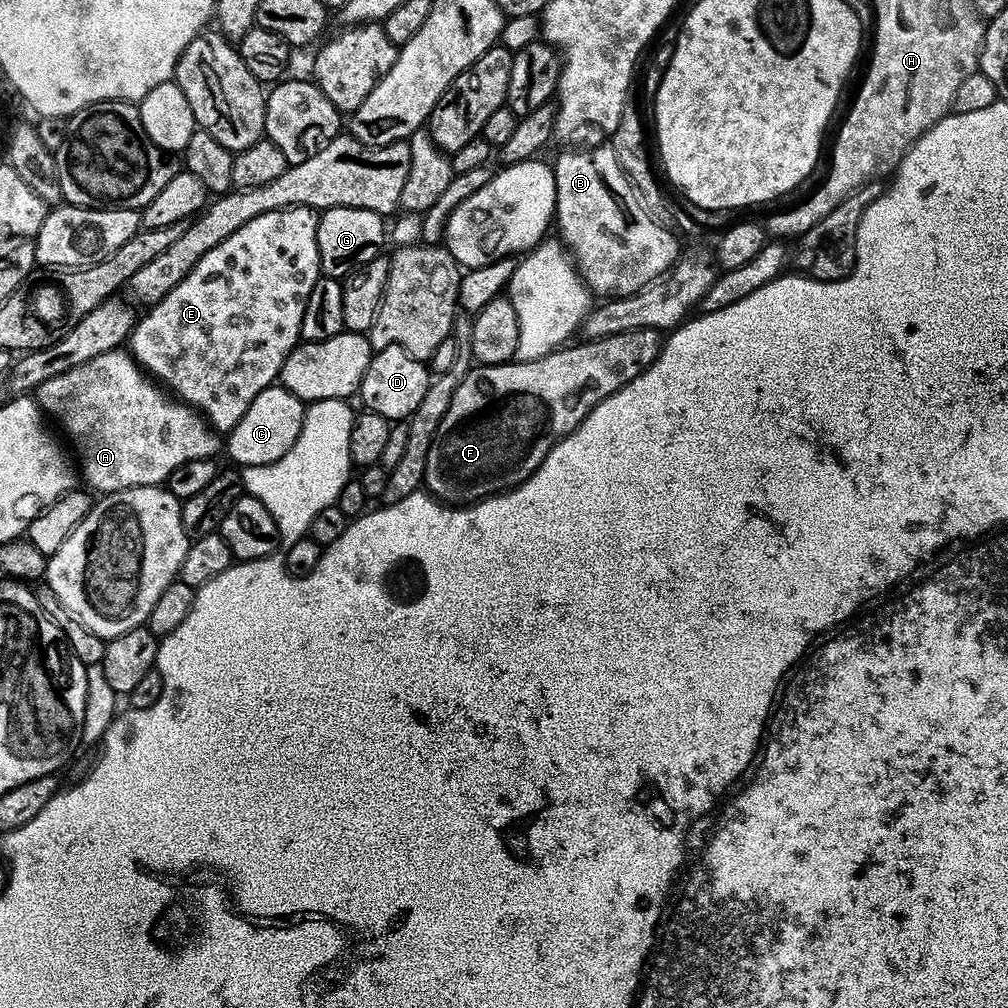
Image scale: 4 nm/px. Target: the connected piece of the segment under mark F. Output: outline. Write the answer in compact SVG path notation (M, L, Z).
M639 328L601 340L584 340L570 348L561 346L536 360L516 358L507 364L481 364L469 368L454 390L450 406L446 406L434 442L430 442L423 487L449 506L467 506L523 484L535 474L552 447L569 436L593 408L626 387L660 357L660 336L657 329Z

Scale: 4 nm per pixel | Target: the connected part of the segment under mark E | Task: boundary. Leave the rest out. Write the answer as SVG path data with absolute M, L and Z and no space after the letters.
M306 206L283 208L250 218L250 222L234 230L226 242L218 242L214 250L202 254L190 274L136 321L130 351L137 363L163 381L183 403L202 413L217 433L228 433L238 418L246 414L250 402L254 402L262 390L277 383L286 358L301 343L302 314L310 290L314 290L322 276L318 254L319 221L317 209Z

